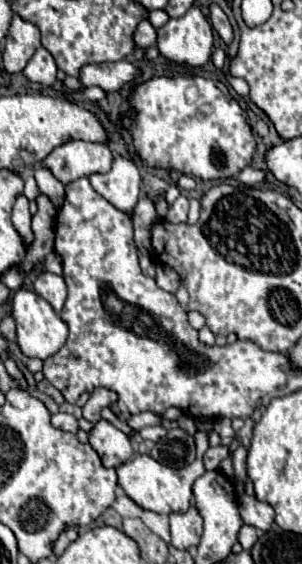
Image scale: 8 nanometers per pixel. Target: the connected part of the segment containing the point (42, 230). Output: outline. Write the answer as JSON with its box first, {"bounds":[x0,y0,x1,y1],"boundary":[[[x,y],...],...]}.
{"bounds":[20,194,56,274],"boundary":[[[40,194],[36,198],[38,212],[32,216],[32,230],[34,230],[34,244],[28,248],[26,258],[22,260],[20,268],[28,274],[38,260],[48,256],[54,246],[54,218],[56,218],[56,206],[50,202],[48,196]]]}

